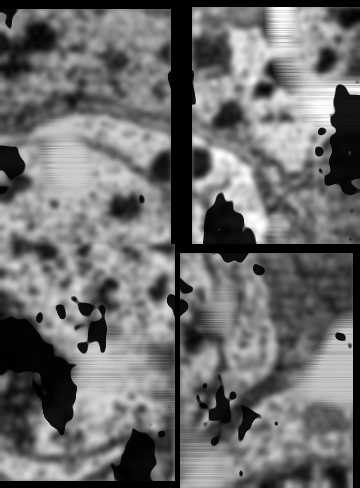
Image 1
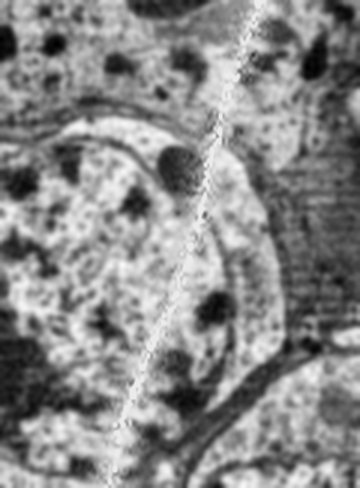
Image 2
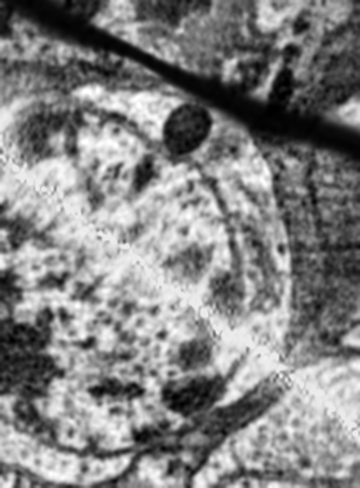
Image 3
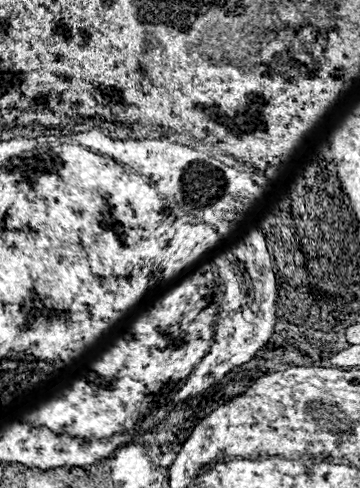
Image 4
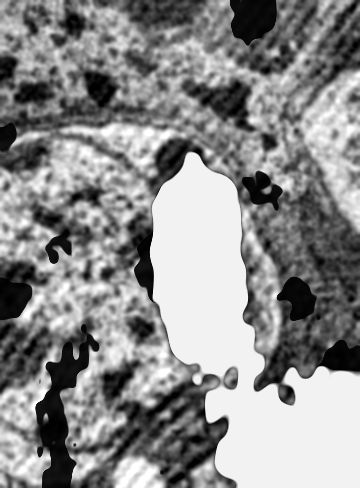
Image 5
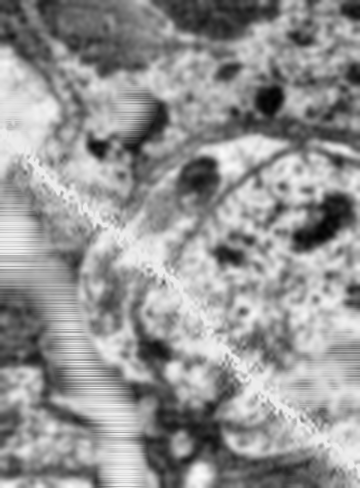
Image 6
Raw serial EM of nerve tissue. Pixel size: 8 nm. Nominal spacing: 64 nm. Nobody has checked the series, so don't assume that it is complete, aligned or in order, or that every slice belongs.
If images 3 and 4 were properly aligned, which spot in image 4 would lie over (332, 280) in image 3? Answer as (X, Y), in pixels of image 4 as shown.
(311, 315)

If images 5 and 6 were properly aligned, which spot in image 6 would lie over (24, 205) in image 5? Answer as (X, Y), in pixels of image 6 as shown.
(347, 213)

